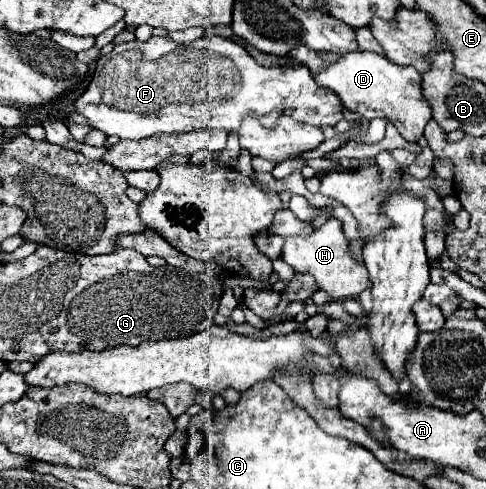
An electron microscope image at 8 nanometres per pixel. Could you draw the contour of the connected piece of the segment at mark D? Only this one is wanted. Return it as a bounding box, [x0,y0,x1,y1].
[289,48,431,142]

